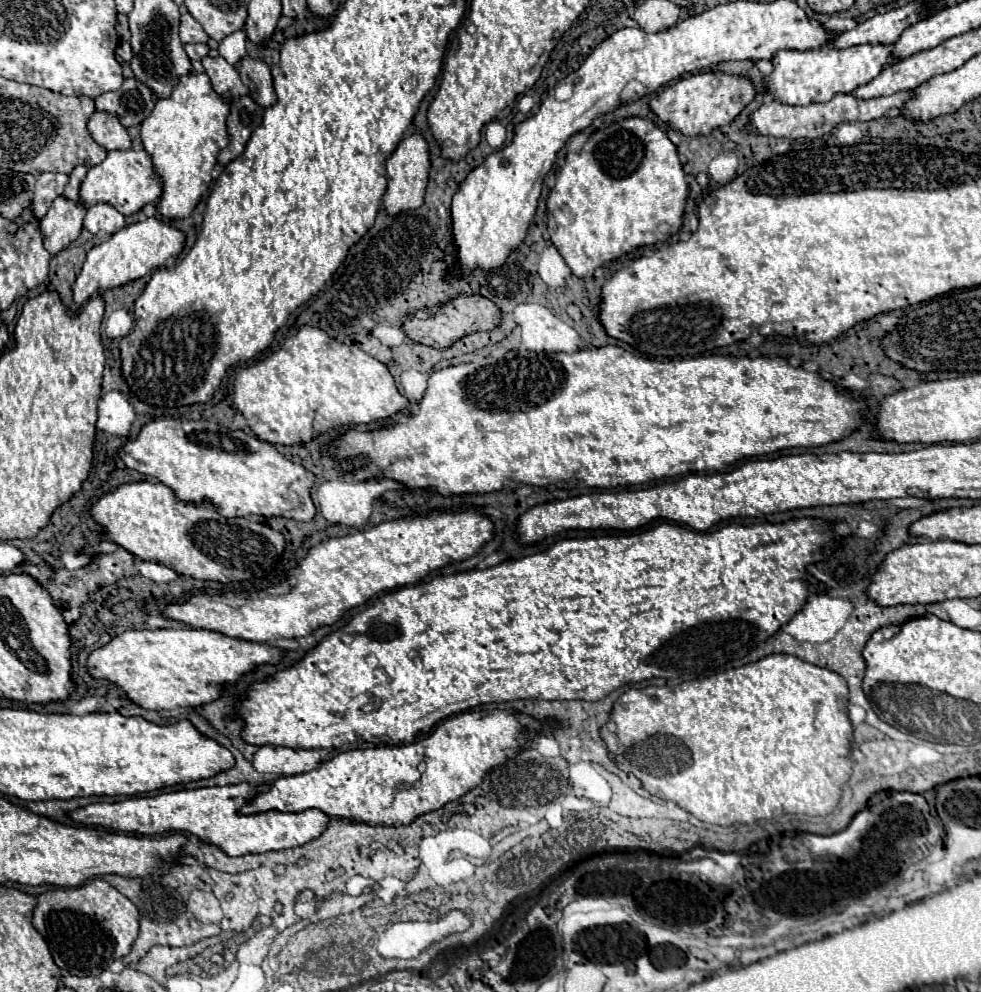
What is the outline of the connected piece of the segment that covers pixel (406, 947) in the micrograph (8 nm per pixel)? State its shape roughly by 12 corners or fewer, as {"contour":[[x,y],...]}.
{"contour":[[449,910],[431,922],[397,922],[377,942],[383,958],[417,958],[471,920]]}

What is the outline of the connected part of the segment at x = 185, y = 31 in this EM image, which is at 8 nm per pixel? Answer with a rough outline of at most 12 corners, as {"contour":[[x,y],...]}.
{"contour":[[181,12],[179,38],[183,44],[207,42],[201,24]]}

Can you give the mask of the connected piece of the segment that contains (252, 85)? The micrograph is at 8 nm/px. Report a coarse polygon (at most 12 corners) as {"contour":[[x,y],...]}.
{"contour":[[245,56],[239,76],[259,106],[277,102],[265,62]]}

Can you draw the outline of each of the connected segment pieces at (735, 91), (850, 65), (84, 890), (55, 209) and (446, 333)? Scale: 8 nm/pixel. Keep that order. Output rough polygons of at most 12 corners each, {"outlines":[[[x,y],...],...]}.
{"outlines":[[[681,78],[651,98],[685,136],[729,124],[753,98],[747,78]],[[893,46],[779,50],[763,78],[781,104],[851,92]],[[95,878],[41,894],[55,964],[95,976],[139,934],[127,896]],[[55,198],[41,220],[47,252],[55,256],[81,232],[85,208]],[[461,296],[435,316],[413,316],[403,332],[445,350],[467,334],[489,332],[499,308]]]}

